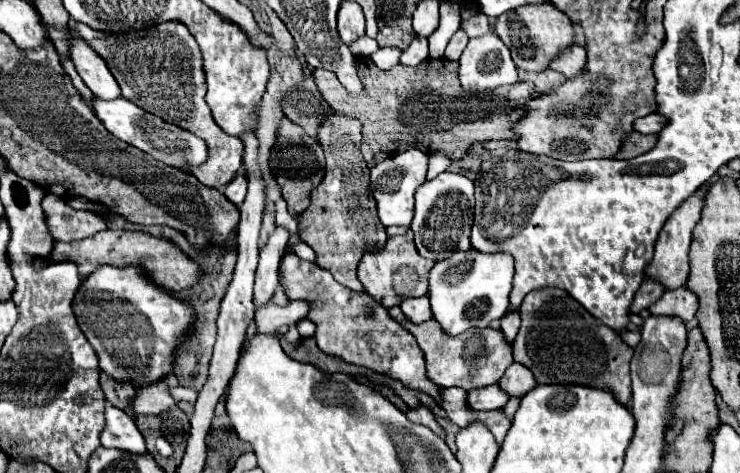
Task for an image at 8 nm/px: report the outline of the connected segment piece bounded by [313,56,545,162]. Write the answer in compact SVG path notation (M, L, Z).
M367 56L359 58L357 72L367 88L367 92L357 98L349 96L345 88L341 88L335 74L327 70L313 70L313 76L323 98L333 106L335 112L357 118L363 124L361 154L365 162L371 162L377 150L399 154L413 146L427 154L441 150L451 160L461 160L475 142L501 138L517 140L519 134L515 134L515 122L523 118L527 102L545 94L537 92L535 84L531 82L519 82L515 86L501 86L493 92L471 94L459 86L459 64L447 58L429 58L417 66L399 64L391 70L381 70Z

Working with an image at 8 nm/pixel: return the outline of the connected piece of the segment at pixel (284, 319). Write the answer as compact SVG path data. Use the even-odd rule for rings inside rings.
M291 300L285 308L279 308L275 304L265 304L261 308L257 308L255 314L255 322L257 322L257 332L273 332L281 326L291 326L297 324L299 318L305 318L309 314L311 302L303 302L303 300Z

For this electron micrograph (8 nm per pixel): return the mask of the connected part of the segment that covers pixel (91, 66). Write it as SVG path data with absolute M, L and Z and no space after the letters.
M71 30L71 60L75 62L75 68L83 82L89 86L89 90L103 100L115 100L121 96L121 88L115 82L113 74L109 72L105 60L93 52L75 30Z

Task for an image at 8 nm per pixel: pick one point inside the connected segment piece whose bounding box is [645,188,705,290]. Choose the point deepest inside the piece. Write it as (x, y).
(670, 265)

